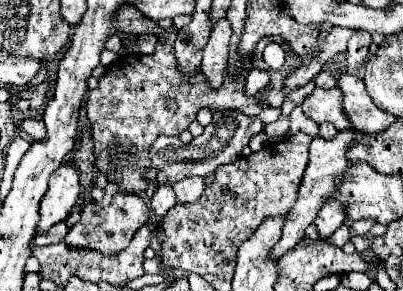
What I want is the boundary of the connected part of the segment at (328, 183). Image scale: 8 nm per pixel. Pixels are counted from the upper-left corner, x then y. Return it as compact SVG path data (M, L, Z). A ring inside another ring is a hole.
M357 128L341 130L341 132L337 132L337 136L331 138L331 140L325 140L325 138L321 138L321 136L313 138L313 142L311 142L311 146L309 146L309 164L307 164L307 170L305 170L305 176L303 176L301 188L299 188L299 198L297 198L297 204L295 204L295 206L289 210L289 214L287 214L281 240L279 240L279 242L275 244L275 248L271 250L271 256L273 256L273 258L281 258L287 250L291 250L291 248L303 238L305 228L315 220L315 216L317 216L317 212L321 210L321 206L323 206L323 204L329 200L329 196L335 192L335 188L339 186L339 182L341 182L343 174L347 172L347 168L353 166L353 162L347 158L347 150L349 150L353 144L357 144L357 142L361 142L361 140L365 140L365 138L369 138L369 134L363 132L363 130L357 130Z

